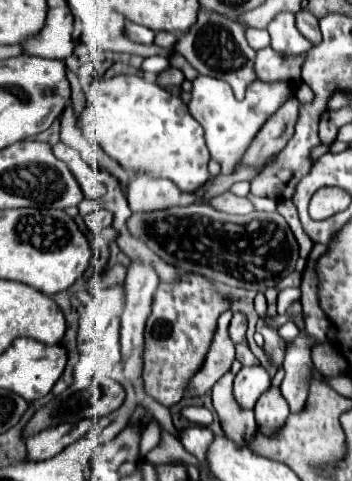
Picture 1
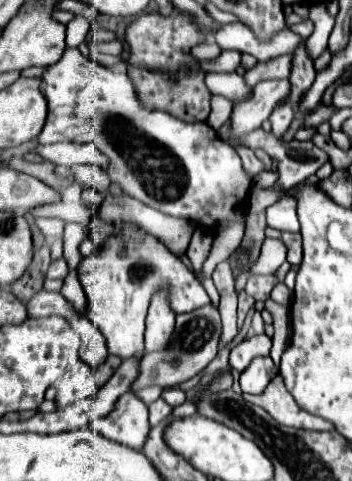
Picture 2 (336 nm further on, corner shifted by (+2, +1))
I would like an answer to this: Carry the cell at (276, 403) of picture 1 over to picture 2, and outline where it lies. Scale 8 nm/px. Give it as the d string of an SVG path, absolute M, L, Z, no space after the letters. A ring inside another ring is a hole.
M257 357L255 361L251 361L251 365L241 373L239 383L243 393L253 393L259 395L265 391L265 387L273 381L273 377L277 375L277 367L271 361L271 357Z

